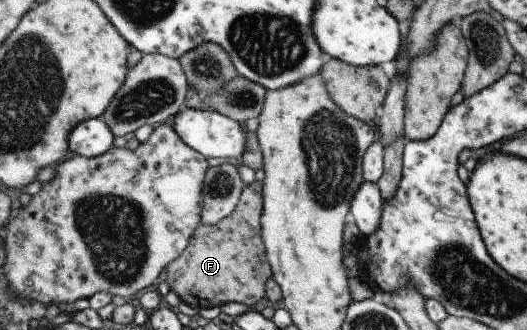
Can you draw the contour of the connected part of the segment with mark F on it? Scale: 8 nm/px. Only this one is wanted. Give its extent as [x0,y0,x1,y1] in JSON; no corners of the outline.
[165,180,271,309]

